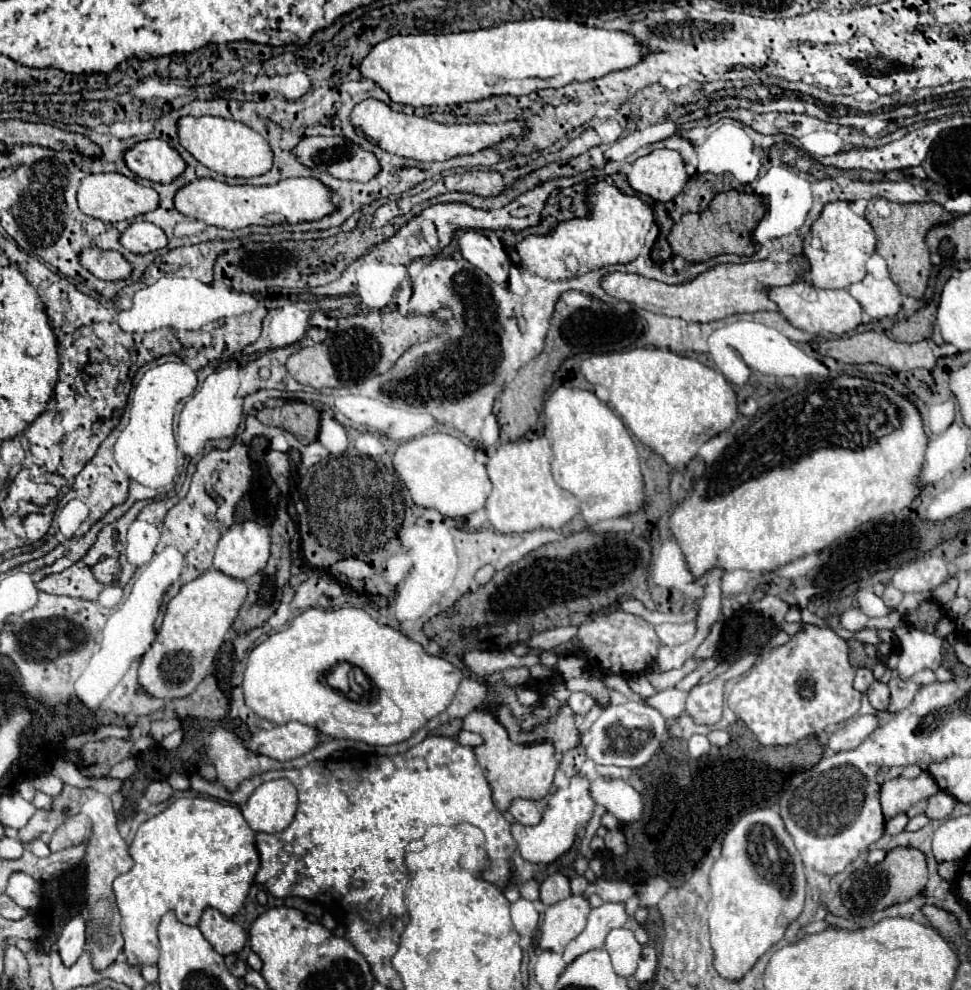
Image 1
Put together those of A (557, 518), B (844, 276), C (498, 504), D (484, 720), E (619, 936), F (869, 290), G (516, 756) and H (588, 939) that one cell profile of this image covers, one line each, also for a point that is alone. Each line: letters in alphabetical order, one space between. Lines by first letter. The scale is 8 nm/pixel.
A C
B
D G
E
F
H

